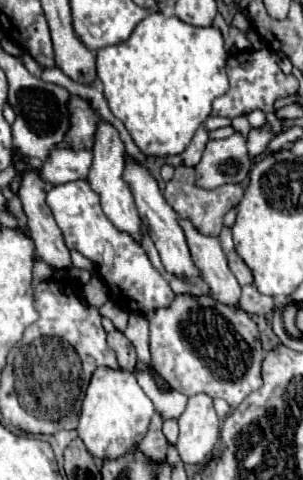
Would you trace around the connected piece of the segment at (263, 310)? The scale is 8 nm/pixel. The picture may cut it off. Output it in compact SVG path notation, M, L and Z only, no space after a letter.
M243 286L243 296L241 296L241 308L247 314L269 314L273 310L273 298L271 296L263 296L257 292L255 286Z

